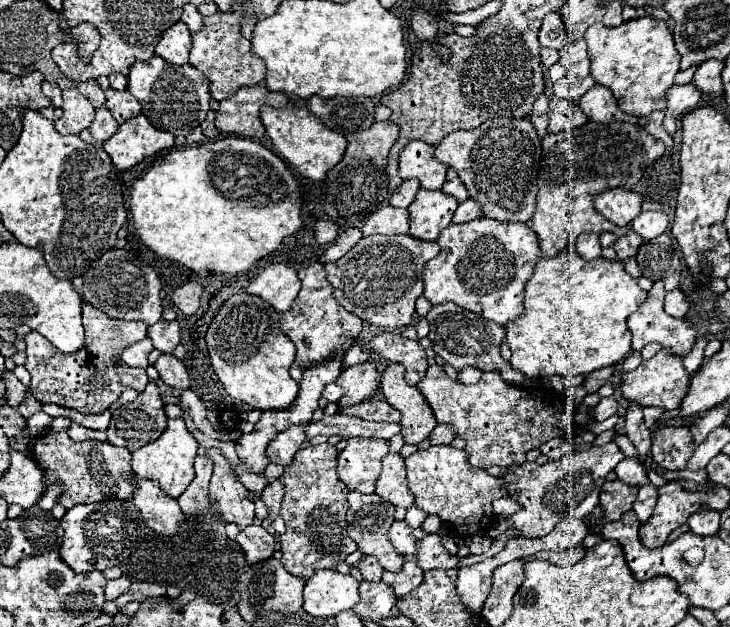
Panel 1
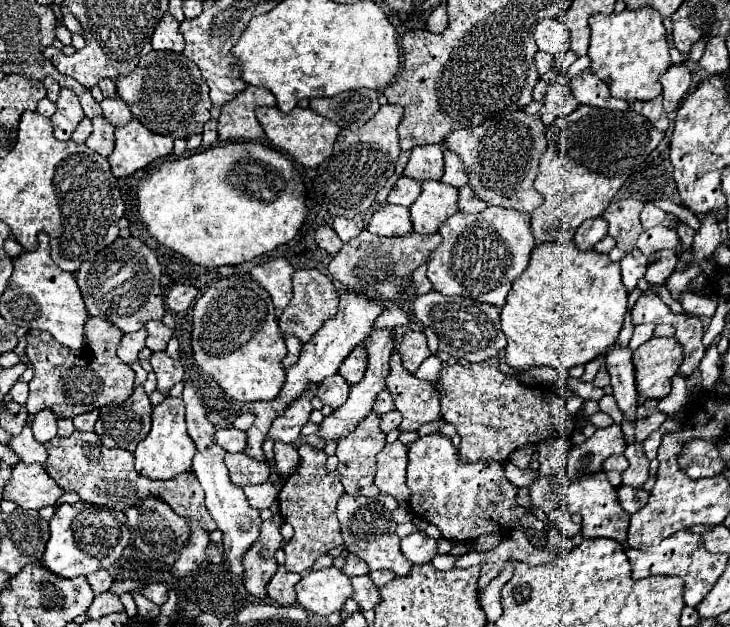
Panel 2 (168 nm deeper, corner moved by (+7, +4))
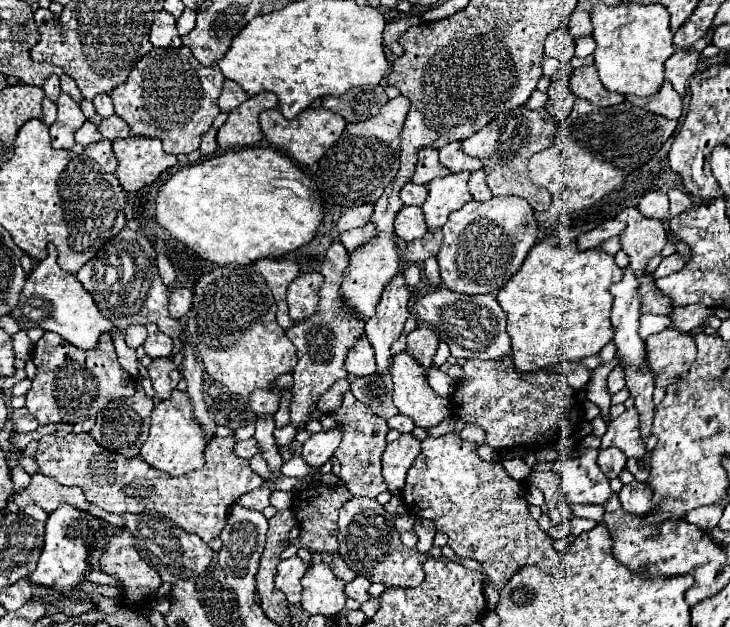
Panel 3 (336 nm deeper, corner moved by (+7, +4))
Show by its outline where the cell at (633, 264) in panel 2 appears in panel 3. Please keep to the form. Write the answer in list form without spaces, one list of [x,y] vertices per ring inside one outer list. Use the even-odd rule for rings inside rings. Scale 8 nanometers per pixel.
[[[644,275],[644,277],[638,277],[640,279],[640,297],[642,297],[642,313],[656,313],[656,315],[672,315],[674,313],[674,305],[670,303],[672,299],[662,295],[652,277],[650,275]]]

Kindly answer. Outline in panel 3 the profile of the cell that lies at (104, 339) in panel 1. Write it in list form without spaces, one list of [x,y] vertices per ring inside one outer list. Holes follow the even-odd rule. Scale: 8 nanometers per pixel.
[[[44,333],[40,341],[36,343],[32,361],[36,365],[36,377],[32,381],[32,389],[26,393],[26,409],[38,419],[40,425],[48,425],[48,423],[72,423],[74,425],[74,423],[80,423],[96,415],[112,399],[134,395],[136,383],[130,377],[130,373],[124,371],[122,365],[118,363],[110,333],[104,333],[100,337],[100,343],[92,351],[84,351],[84,349],[74,347],[72,343],[66,343],[66,339],[62,339],[58,333]]]

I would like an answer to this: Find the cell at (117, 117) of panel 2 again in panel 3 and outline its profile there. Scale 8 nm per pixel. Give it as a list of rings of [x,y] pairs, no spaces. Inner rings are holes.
[[[112,115],[108,119],[102,119],[102,123],[100,123],[98,129],[104,135],[104,139],[108,139],[108,141],[114,141],[114,139],[120,139],[120,137],[124,139],[124,137],[130,135],[128,125],[118,115]]]

